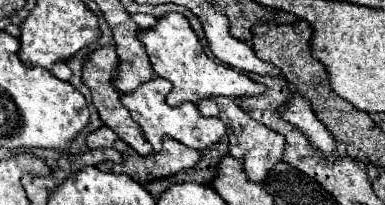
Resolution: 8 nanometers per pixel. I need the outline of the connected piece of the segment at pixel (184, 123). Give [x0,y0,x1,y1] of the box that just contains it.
[120,78,226,152]

